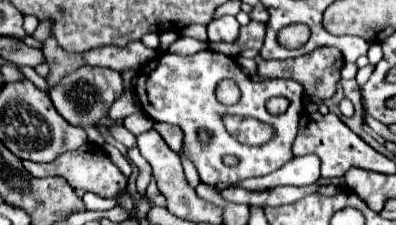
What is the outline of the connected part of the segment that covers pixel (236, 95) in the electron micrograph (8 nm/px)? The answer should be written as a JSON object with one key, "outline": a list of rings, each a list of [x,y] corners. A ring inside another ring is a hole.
{"outline":[[[223,79],[217,85],[217,99],[225,105],[235,105],[241,99],[241,91],[239,91],[237,83],[231,81],[231,79]]]}

